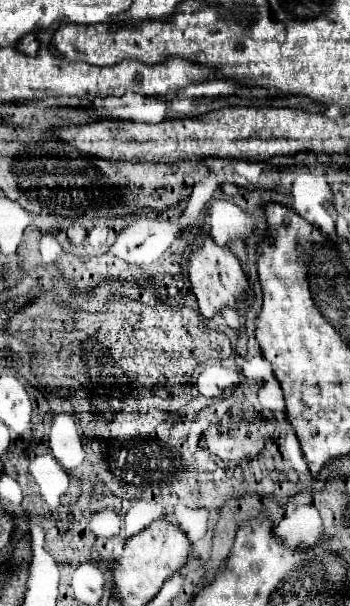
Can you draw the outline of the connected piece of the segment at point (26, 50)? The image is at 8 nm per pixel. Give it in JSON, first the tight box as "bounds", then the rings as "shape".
{"bounds":[18,33,40,57],"shape":[[[30,33],[30,35],[24,35],[20,41],[18,41],[18,47],[20,47],[20,51],[24,53],[24,55],[30,55],[30,57],[34,57],[38,51],[40,51],[40,39],[34,35],[34,33]]]}

